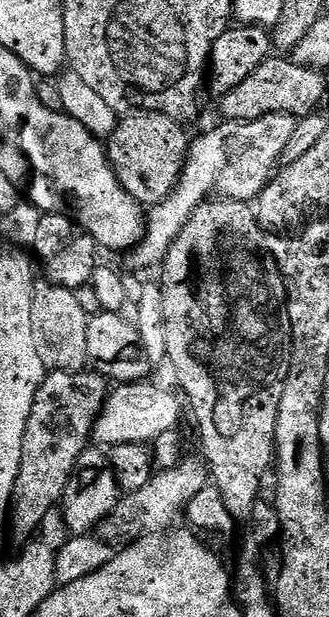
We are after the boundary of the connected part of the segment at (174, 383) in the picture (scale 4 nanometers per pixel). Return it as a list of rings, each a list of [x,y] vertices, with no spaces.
[[[167,359],[162,362],[155,369],[157,383],[135,381],[132,386],[121,385],[110,392],[92,431],[92,440],[96,444],[111,449],[116,445],[145,445],[164,435],[172,434],[177,429],[181,419],[181,407],[183,409],[180,397],[181,381],[171,361]]]

